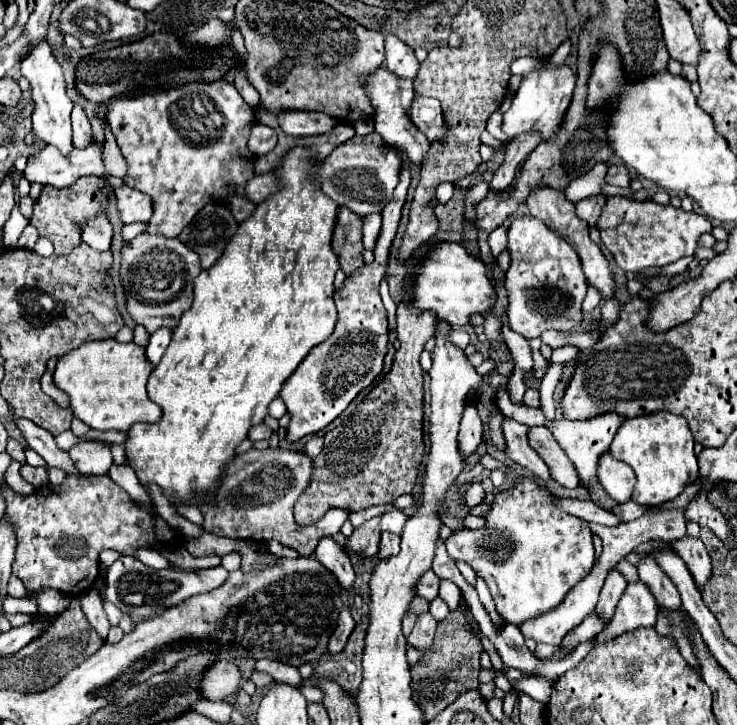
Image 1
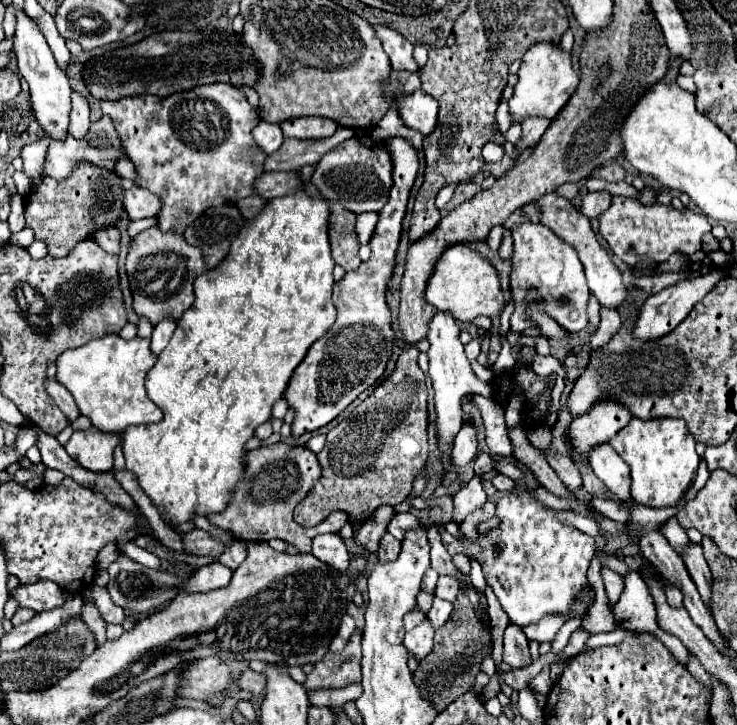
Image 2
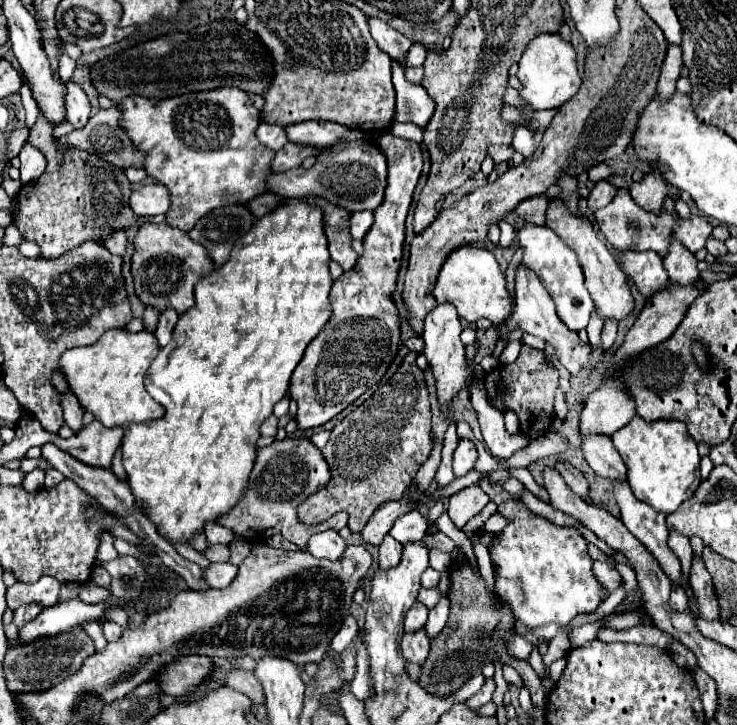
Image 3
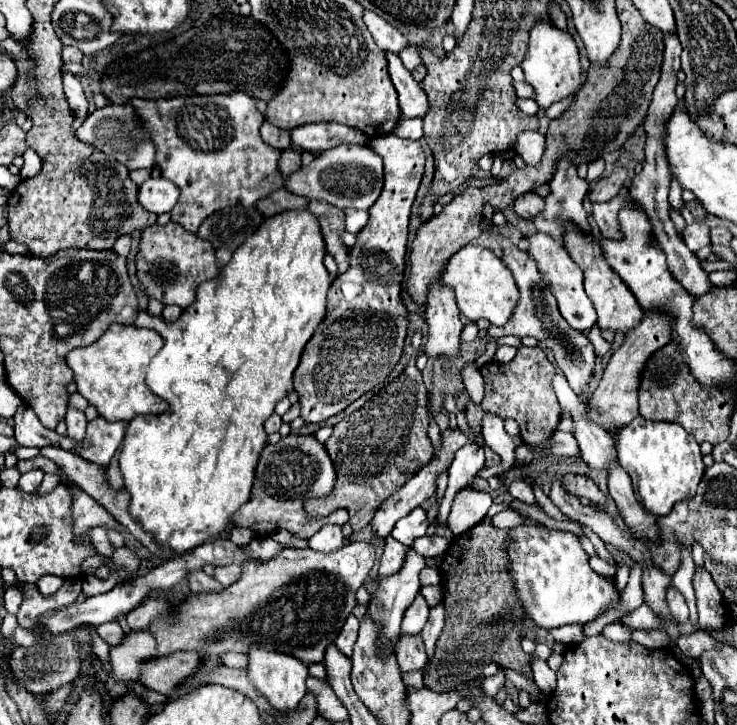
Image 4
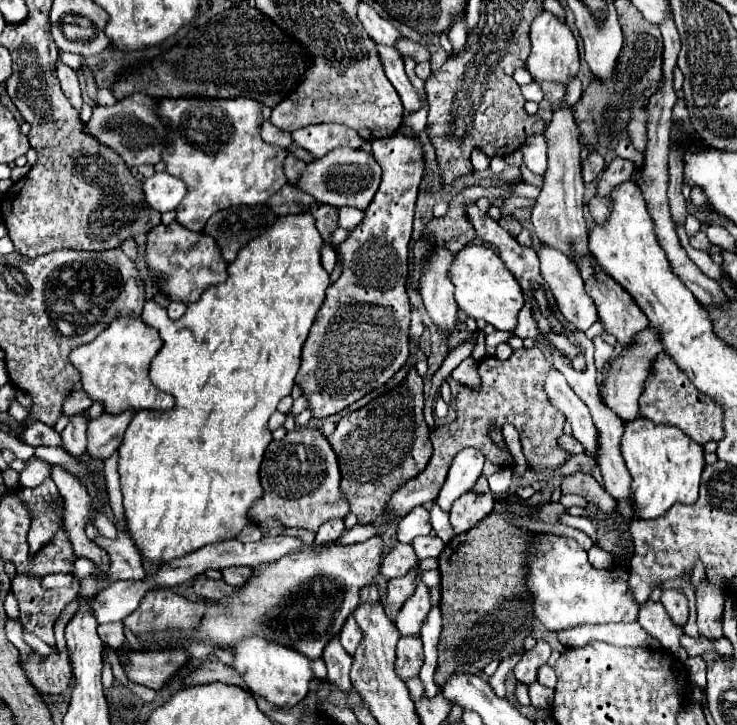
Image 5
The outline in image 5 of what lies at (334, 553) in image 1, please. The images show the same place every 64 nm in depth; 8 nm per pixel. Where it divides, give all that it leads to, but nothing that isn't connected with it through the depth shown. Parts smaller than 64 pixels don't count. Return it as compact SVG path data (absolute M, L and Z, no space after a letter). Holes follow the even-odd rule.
M328 520L326 524L322 524L322 528L316 532L314 544L318 548L322 546L332 546L336 544L336 540L342 536L344 532L344 520Z

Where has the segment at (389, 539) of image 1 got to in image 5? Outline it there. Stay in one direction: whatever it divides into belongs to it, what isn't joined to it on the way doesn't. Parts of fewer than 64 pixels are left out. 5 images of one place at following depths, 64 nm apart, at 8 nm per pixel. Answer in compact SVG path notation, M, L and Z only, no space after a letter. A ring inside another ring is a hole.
M394 542L392 548L388 550L386 558L382 560L380 574L386 578L398 578L398 576L404 576L414 564L416 564L414 548L410 544Z

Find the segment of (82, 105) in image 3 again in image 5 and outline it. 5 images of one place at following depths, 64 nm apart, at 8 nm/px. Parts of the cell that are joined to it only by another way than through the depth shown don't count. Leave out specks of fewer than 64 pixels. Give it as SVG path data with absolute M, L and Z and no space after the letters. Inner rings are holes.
M58 62L56 74L58 74L58 78L60 78L62 92L66 94L66 98L70 100L70 104L80 112L80 110L82 110L82 94L80 94L80 84L78 84L76 70L72 70L72 68L64 66L62 62Z

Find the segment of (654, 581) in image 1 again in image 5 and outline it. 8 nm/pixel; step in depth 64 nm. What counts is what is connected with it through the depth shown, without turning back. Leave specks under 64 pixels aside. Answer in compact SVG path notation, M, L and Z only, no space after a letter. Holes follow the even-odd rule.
M664 590L660 602L664 604L668 616L672 618L672 622L676 626L684 626L688 622L688 600L686 600L686 596L682 596L682 592Z

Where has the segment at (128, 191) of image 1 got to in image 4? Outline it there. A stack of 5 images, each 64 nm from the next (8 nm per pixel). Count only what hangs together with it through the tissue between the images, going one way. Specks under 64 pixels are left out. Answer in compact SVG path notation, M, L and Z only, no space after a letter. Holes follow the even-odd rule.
M162 176L146 180L138 190L138 204L152 214L170 212L176 200L178 200L178 188L174 188L174 184L166 182L166 178Z

